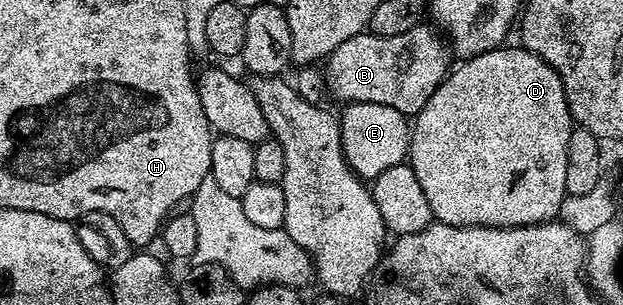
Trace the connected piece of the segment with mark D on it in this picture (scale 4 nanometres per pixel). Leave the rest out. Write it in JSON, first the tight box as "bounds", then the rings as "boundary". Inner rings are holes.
{"bounds":[408,47,572,229],"boundary":[[[521,47],[506,48],[490,49],[455,64],[413,118],[408,164],[420,179],[435,222],[511,229],[545,225],[559,216],[567,196],[565,176],[572,130],[564,83],[544,59]]]}

